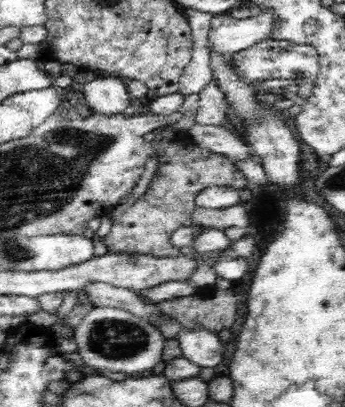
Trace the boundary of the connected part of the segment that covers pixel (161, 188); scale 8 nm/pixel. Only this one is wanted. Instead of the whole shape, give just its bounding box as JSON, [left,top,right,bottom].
[103,131,248,258]

